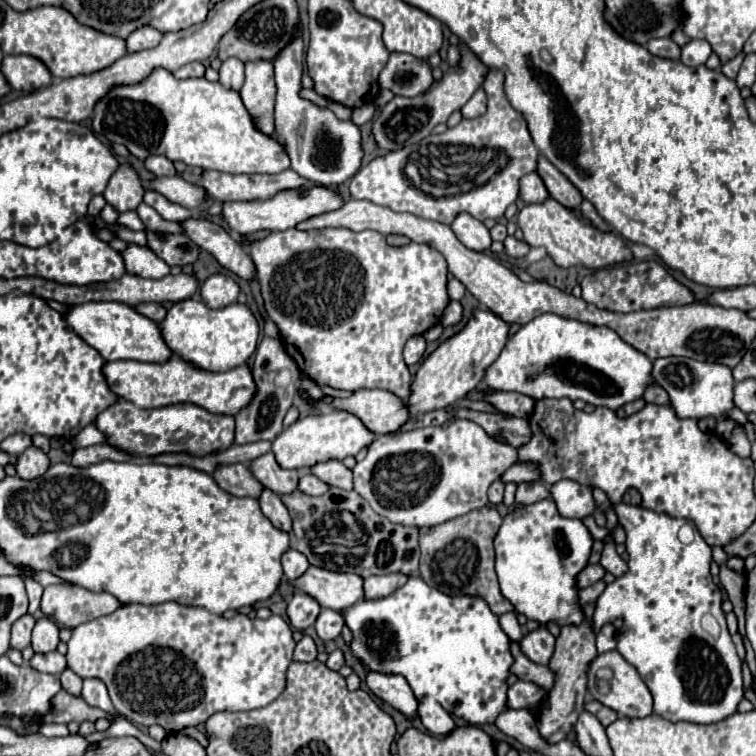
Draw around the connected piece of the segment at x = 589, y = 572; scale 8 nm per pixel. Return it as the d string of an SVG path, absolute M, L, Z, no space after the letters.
M597 563L597 565L587 565L587 567L579 573L579 587L583 589L583 587L593 585L595 581L603 579L605 573L607 573L607 571L601 567L601 563Z

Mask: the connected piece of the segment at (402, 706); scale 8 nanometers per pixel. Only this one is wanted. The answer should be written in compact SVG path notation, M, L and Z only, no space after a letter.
M367 675L367 687L385 703L401 711L407 719L419 717L417 699L401 675Z

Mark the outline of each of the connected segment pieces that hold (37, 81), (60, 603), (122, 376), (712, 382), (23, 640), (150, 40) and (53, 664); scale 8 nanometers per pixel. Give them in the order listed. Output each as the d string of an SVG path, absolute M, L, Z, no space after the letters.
M5 55L1 73L15 91L37 91L53 83L47 67L31 55Z
M49 585L45 587L41 609L67 629L115 613L123 603L111 593L93 593L79 585Z
M171 357L167 363L141 363L141 361L111 361L105 363L103 373L107 375L107 383L111 391L115 391L121 399L131 401L135 407L141 409L155 409L167 407L175 403L195 403L205 407L215 415L237 415L245 409L255 393L257 385L253 381L253 373L247 365L235 367L225 373L213 373L187 363L181 357Z
M659 357L653 361L651 377L657 385L661 385L669 393L671 407L675 409L677 417L685 419L703 419L715 417L721 419L723 413L731 411L733 405L733 375L729 367L719 363L703 363L689 357Z
M23 615L23 617L19 617L13 625L11 625L11 647L15 647L15 649L23 649L23 647L27 647L31 641L31 629L33 629L33 625L35 625L35 619L33 619L33 615Z
M141 27L141 29L135 29L129 37L127 37L127 51L133 53L133 51L143 51L143 49L151 49L151 47L157 47L159 41L161 41L163 33L157 31L155 27Z
M51 651L51 653L35 653L27 663L33 669L41 671L41 673L53 673L53 675L59 675L67 667L65 655L61 655L57 651Z

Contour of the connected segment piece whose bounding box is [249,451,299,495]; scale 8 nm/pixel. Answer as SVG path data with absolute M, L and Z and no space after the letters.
M271 451L267 455L261 455L259 459L251 461L249 469L253 471L255 479L263 483L263 487L275 491L277 495L293 493L299 485L299 471L283 469Z

